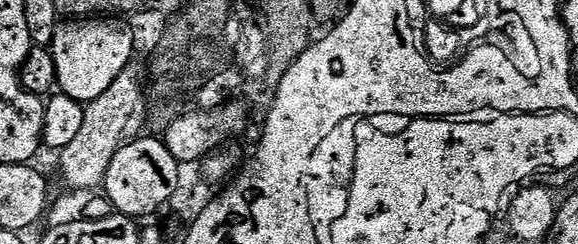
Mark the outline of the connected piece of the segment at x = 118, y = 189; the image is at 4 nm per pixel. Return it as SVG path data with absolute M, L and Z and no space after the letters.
M142 135L128 141L111 159L111 167L107 167L104 196L109 198L114 210L124 213L126 217L142 219L156 209L164 210L169 204L171 193L178 182L178 161L165 145L164 140Z

